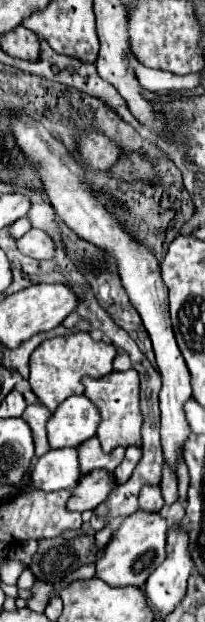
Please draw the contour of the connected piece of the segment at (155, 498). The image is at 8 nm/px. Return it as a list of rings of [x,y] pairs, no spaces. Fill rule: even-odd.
[[[144,487],[140,491],[140,511],[146,513],[160,513],[160,509],[164,507],[164,499],[160,495],[160,487]]]

